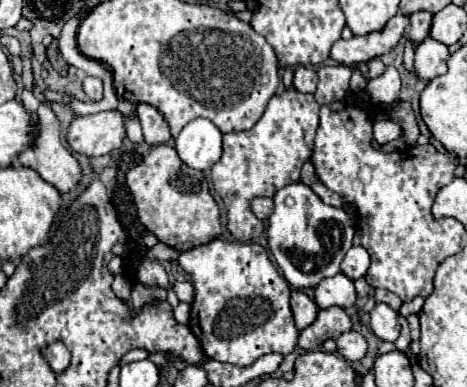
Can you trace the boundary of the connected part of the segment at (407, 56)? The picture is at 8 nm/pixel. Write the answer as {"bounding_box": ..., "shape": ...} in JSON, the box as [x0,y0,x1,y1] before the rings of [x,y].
{"bounding_box":[404,39,416,75],"shape":[[[408,39],[405,45],[404,49],[404,65],[408,71],[411,73],[414,73],[416,75],[415,69],[414,69],[414,53],[415,53],[416,46]]]}

